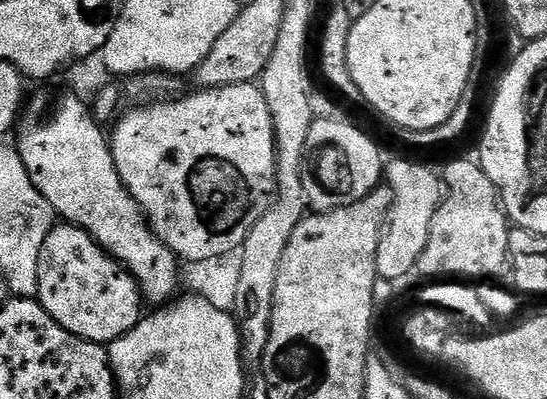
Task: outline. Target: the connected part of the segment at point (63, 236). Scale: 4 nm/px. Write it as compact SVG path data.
M65 222L59 223L48 234L48 238L44 238L38 259L36 299L44 306L44 310L48 310L52 319L64 326L64 330L76 334L82 340L103 346L109 346L114 340L131 332L144 315L144 297L137 278L120 261L108 255L84 229Z

